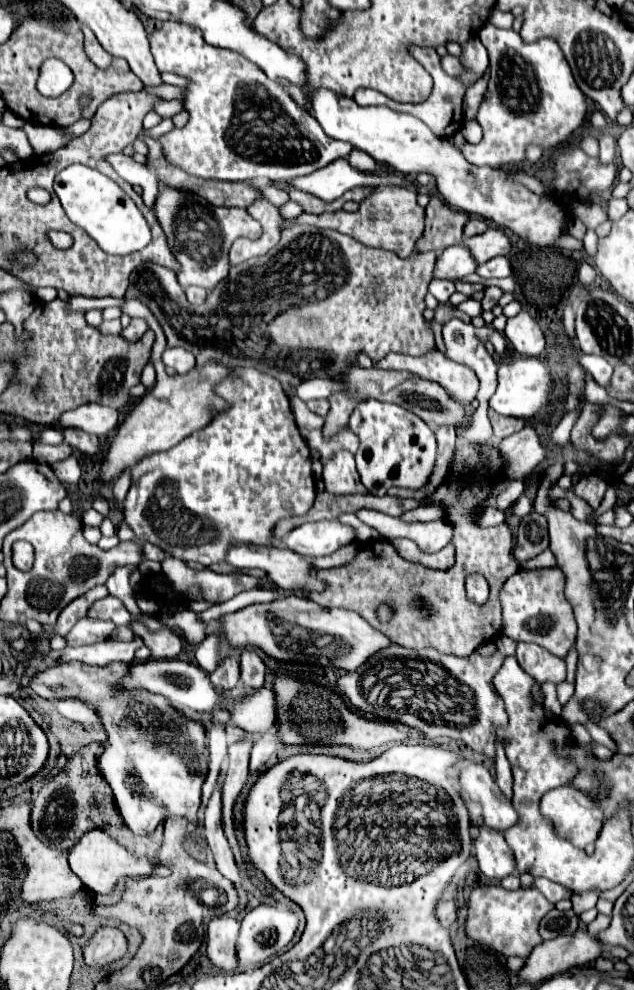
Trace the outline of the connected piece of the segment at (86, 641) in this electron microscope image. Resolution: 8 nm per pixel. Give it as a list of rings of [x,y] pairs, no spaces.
[[[82,618],[76,622],[76,626],[64,636],[68,646],[90,646],[104,640],[110,640],[110,634],[116,630],[116,624],[112,622],[92,622],[88,618]]]

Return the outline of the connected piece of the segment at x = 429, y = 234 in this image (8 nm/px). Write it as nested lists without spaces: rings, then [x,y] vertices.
[[[432,196],[426,206],[426,230],[424,238],[420,238],[420,252],[436,252],[440,254],[444,248],[462,242],[462,230],[470,214],[450,208],[440,196]]]

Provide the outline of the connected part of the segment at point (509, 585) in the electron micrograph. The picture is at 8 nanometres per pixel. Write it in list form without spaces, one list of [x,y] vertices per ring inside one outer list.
[[[522,568],[508,578],[500,592],[502,614],[504,614],[504,634],[516,638],[518,642],[534,642],[554,656],[566,656],[576,642],[577,624],[572,614],[572,606],[564,596],[566,576],[560,568]]]

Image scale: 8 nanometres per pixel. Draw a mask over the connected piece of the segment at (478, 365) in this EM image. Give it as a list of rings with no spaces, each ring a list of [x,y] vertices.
[[[458,318],[452,320],[452,322],[448,322],[448,334],[450,334],[450,330],[452,330],[452,338],[450,338],[450,336],[446,338],[446,346],[448,346],[448,354],[446,354],[446,356],[452,358],[452,360],[456,360],[456,362],[462,362],[462,364],[470,366],[470,368],[476,372],[476,376],[478,376],[478,380],[480,380],[478,400],[480,400],[482,406],[486,406],[486,402],[490,400],[490,394],[492,394],[494,388],[496,388],[496,360],[488,354],[488,350],[484,348],[484,343],[488,341],[494,344],[496,352],[502,356],[502,354],[508,350],[508,342],[506,342],[506,338],[504,338],[504,334],[500,334],[500,332],[491,325],[477,328],[476,326],[472,326],[472,324],[468,324],[468,322],[458,320]]]

